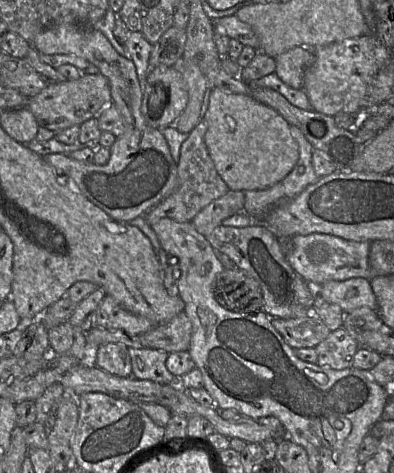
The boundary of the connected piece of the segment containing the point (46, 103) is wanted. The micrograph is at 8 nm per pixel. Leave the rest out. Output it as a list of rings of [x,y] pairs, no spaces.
[[[98,73],[48,84],[37,95],[29,98],[26,108],[33,113],[40,127],[58,132],[72,126],[80,126],[89,119],[96,119],[98,113],[109,104],[112,104],[109,82],[104,75]]]

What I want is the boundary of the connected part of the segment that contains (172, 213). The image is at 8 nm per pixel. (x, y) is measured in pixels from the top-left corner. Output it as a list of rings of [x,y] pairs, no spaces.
[[[201,120],[183,142],[177,162],[178,184],[167,198],[144,216],[149,225],[162,218],[169,218],[180,223],[192,222],[204,207],[229,191],[227,184],[218,174],[207,149],[204,140],[206,131],[207,124]]]

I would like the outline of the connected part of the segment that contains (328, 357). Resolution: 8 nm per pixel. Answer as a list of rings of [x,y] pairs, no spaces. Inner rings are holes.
[[[344,329],[331,331],[329,336],[319,343],[315,350],[319,366],[335,370],[349,368],[353,365],[353,358],[360,344]]]

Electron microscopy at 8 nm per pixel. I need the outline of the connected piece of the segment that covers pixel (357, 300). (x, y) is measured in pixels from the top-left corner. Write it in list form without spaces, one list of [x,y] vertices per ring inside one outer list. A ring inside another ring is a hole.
[[[365,278],[328,281],[314,289],[319,297],[337,305],[344,313],[360,307],[376,309],[377,306],[370,280]]]

